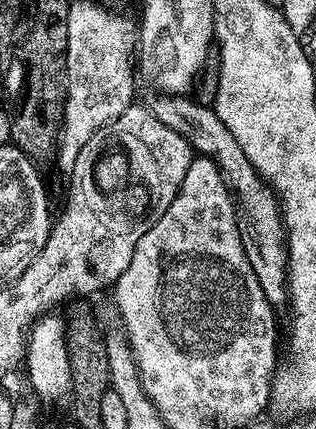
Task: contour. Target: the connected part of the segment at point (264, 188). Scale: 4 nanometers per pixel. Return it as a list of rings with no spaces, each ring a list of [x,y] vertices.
[[[188,95],[155,96],[146,101],[147,109],[159,121],[166,123],[166,127],[178,131],[178,135],[185,137],[199,156],[212,158],[224,174],[224,182],[235,202],[238,235],[242,239],[246,259],[250,259],[250,267],[254,267],[254,275],[258,275],[258,283],[266,299],[271,303],[287,302],[290,297],[288,294],[288,230],[284,225],[284,215],[276,192],[254,167],[254,163],[246,159],[246,151],[238,147],[238,139],[230,135],[226,123],[218,119],[213,106],[200,105]]]

